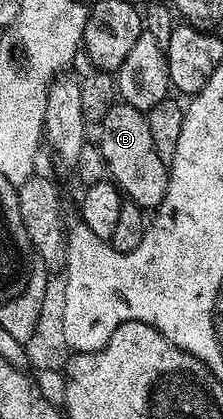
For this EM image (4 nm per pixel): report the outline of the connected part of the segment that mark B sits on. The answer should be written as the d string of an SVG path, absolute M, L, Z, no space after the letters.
M116 102L102 118L98 129L98 147L104 159L105 169L118 188L129 201L137 203L144 210L157 209L167 192L169 165L156 155L145 113L126 103Z

